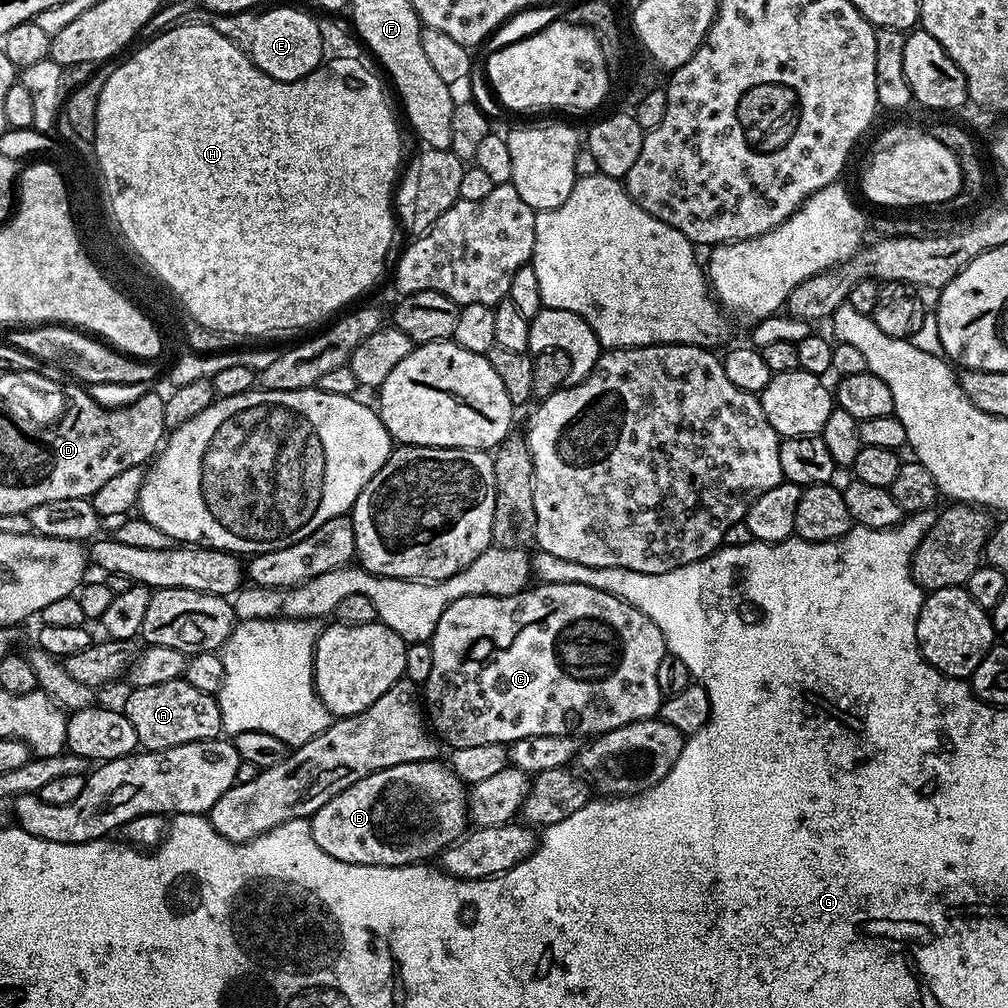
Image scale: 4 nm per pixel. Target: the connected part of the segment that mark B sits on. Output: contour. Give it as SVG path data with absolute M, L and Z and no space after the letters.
M439 759L402 762L346 786L310 817L314 842L330 858L351 864L402 866L439 857L470 824L466 785L447 763L440 763Z

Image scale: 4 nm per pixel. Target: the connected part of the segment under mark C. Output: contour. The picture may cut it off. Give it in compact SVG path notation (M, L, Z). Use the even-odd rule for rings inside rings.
M541 582L536 586L537 588L529 586L523 592L509 596L458 598L458 602L446 606L442 618L438 618L438 626L430 641L434 654L434 670L430 670L430 678L422 685L422 703L435 735L443 743L445 740L448 746L452 748L486 746L487 744L511 746L516 740L538 734L558 734L559 736L575 734L580 738L595 738L601 732L621 728L630 722L651 720L659 713L662 697L658 690L658 662L662 662L666 649L662 630L654 626L652 619L642 614L642 610L638 610L628 601L619 600L614 594L603 592L594 586Z

